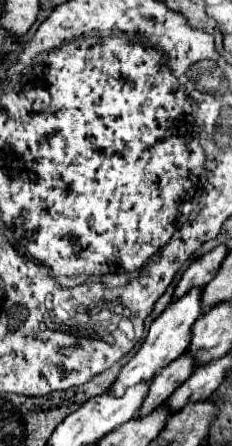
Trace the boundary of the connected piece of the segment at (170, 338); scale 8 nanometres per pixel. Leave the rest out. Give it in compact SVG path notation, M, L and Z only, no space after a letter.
M202 288L188 290L182 298L170 302L168 308L152 322L144 344L140 346L140 350L136 352L136 356L120 370L120 376L112 384L112 390L114 390L116 396L122 396L128 386L134 386L134 384L138 384L142 380L152 380L160 368L164 368L166 364L170 364L172 360L176 360L176 356L180 356L180 354L186 352L186 348L190 344L190 336L192 336L192 324L204 312L202 304L200 304L200 292L202 292Z

